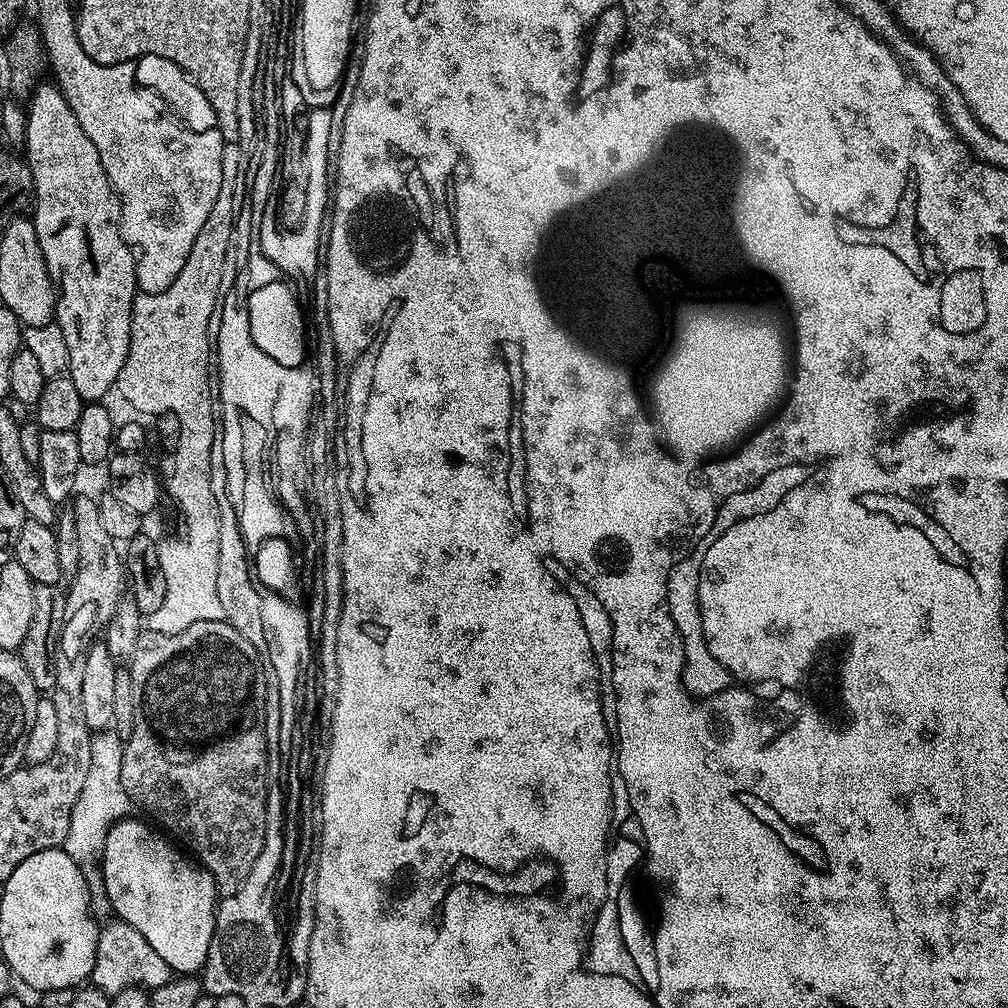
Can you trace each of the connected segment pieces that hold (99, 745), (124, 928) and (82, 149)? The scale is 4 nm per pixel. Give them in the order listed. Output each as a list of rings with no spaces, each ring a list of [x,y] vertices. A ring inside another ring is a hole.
[[[100,730],[93,735],[90,746],[90,774],[86,774],[86,786],[82,786],[78,802],[74,802],[74,810],[70,814],[70,830],[62,845],[64,852],[78,866],[86,882],[90,907],[96,914],[108,908],[108,896],[104,893],[104,872],[100,869],[100,860],[105,859],[104,843],[108,831],[117,821],[129,815],[130,801],[120,781],[123,753],[123,743],[112,730]]]
[[[127,919],[112,920],[108,925],[101,927],[96,934],[96,953],[94,966],[90,977],[91,987],[97,988],[105,996],[117,996],[127,988],[143,988],[151,990],[163,984],[169,984],[174,978],[172,967],[158,955],[158,950],[130,926]]]
[[[49,82],[49,84],[44,83],[37,83],[30,99],[27,101],[28,125],[26,126],[26,134],[22,145],[36,187],[36,199],[34,201],[36,237],[42,246],[42,254],[46,258],[46,266],[52,283],[56,286],[56,318],[54,323],[62,326],[62,334],[66,338],[66,347],[70,349],[70,362],[66,374],[74,382],[74,387],[76,387],[82,399],[86,402],[100,402],[105,399],[104,395],[111,388],[113,391],[117,387],[120,371],[126,362],[126,354],[130,350],[132,307],[138,291],[136,286],[136,258],[132,255],[131,248],[128,247],[128,243],[125,242],[120,233],[120,199],[116,196],[111,182],[106,178],[106,170],[102,166],[102,158],[98,158],[98,150],[94,150],[94,142],[90,142],[90,138],[86,138],[86,130],[82,130],[82,126],[78,126],[78,118],[74,118],[74,114],[70,110],[70,102],[66,102],[60,87],[52,82]]]

